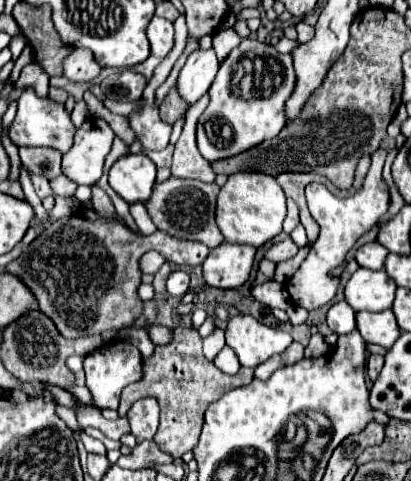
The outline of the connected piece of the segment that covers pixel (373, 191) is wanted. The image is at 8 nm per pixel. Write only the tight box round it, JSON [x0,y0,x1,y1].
[286,148,390,310]

